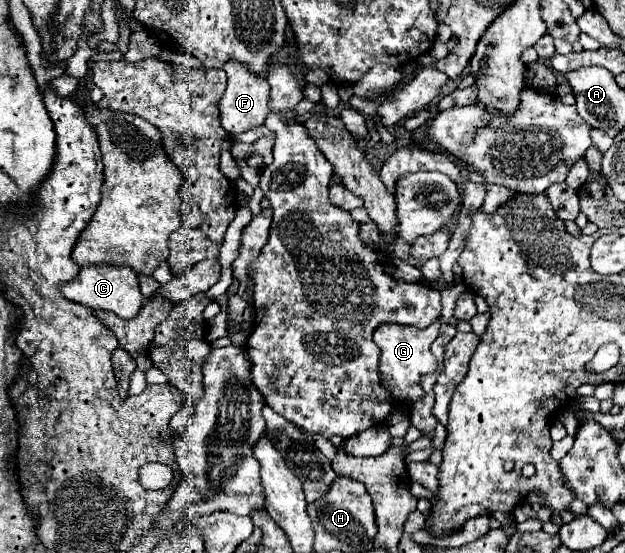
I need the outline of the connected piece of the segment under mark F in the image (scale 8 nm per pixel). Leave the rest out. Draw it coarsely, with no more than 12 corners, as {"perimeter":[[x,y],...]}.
{"perimeter":[[224,63],[222,127],[238,135],[268,115],[268,81]]}

